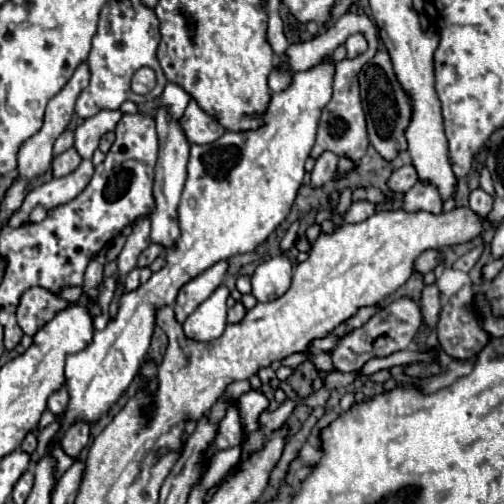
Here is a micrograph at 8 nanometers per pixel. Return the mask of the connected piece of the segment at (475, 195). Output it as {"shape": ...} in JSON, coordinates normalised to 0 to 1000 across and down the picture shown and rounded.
{"shape":[[[946,371],[931,383],[931,411],[942,423],[950,423],[954,431],[966,431],[966,423],[974,419],[974,407],[978,407],[978,391],[970,383],[962,383],[954,371]]]}

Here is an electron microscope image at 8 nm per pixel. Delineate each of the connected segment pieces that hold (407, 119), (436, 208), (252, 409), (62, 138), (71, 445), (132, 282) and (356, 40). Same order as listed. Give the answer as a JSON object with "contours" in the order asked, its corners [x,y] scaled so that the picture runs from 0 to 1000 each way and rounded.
{"contours":[[[[752,97],[748,109],[716,137],[712,165],[716,165],[720,216],[724,216],[724,228],[728,228],[732,280],[760,315],[780,319],[792,304],[808,300],[804,260],[808,260],[808,248],[815,244],[819,216],[815,216],[815,196],[808,192],[808,181],[792,169],[792,161],[784,153],[776,113],[772,113],[768,97]]],[[[827,363],[804,383],[800,399],[804,419],[855,419],[855,423],[875,423],[879,419],[879,395],[871,391],[871,375],[855,363]]],[[[494,776],[470,796],[478,843],[482,843],[482,875],[490,875],[494,859],[518,851],[514,823],[534,812],[534,792],[518,776]]],[[[125,260],[121,268],[117,268],[117,276],[109,280],[109,308],[117,308],[117,304],[125,304],[125,300],[133,300],[137,292],[145,292],[145,284],[149,284],[149,268],[145,268],[145,260]]],[[[149,839],[145,847],[133,851],[129,867],[121,871],[121,891],[125,891],[137,907],[153,911],[153,903],[161,899],[161,891],[165,891],[173,879],[177,879],[177,843],[173,843],[173,839]]],[[[268,530],[268,534],[260,534],[260,538],[252,542],[252,550],[248,550],[248,573],[252,573],[252,577],[264,577],[264,573],[272,573],[280,562],[288,562],[296,550],[300,550],[300,534],[296,534],[296,530]]],[[[704,65],[688,77],[685,93],[688,93],[688,113],[708,113],[720,101],[728,101],[728,77],[716,65]]]]}

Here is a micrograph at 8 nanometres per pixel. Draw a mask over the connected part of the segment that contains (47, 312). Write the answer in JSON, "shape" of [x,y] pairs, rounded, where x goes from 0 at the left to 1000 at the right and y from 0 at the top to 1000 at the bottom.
{"shape":[[[62,569],[42,585],[42,601],[34,609],[34,641],[50,665],[65,669],[133,605],[137,601],[117,585],[105,585],[85,569]]]}

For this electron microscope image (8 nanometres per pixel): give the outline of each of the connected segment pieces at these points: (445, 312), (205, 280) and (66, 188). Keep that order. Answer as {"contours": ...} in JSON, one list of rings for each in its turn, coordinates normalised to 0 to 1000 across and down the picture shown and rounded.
{"contours":[[[[935,565],[907,577],[875,613],[871,641],[863,649],[871,685],[899,708],[927,716],[946,704],[970,677],[966,661],[954,653],[946,625],[935,613]]],[[[435,518],[359,569],[347,601],[347,629],[355,641],[363,641],[371,625],[383,621],[395,609],[395,601],[403,601],[442,562],[442,550],[450,546],[450,530],[454,530],[450,518]]],[[[165,315],[161,327],[145,343],[117,351],[117,355],[101,355],[97,363],[85,363],[77,371],[65,371],[54,383],[46,411],[22,431],[18,446],[38,450],[42,442],[54,442],[58,423],[65,419],[69,407],[85,407],[89,415],[105,415],[113,407],[125,407],[125,403],[149,395],[169,375],[181,347],[185,347],[185,323],[177,315]]]]}

